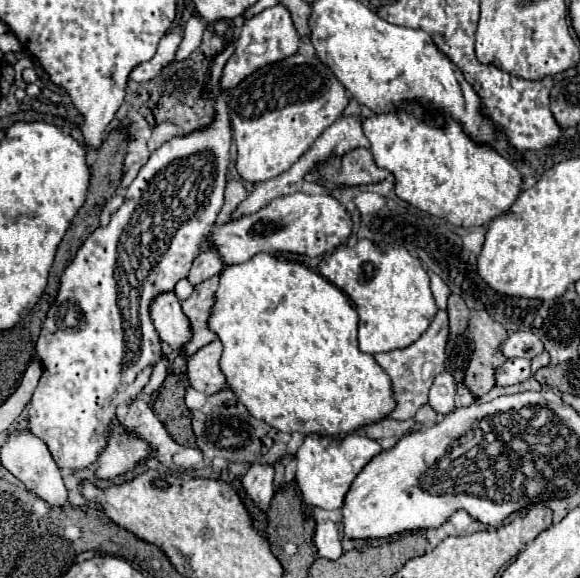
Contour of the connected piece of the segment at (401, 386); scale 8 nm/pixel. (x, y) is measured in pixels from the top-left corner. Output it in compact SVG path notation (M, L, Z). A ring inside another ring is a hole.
M438 311L430 329L410 347L406 349L394 349L388 353L374 355L376 363L386 371L386 375L392 381L392 395L396 401L396 407L388 413L388 419L406 421L416 415L416 411L428 403L428 389L438 373L445 370L446 344L448 340L448 314L447 311Z

